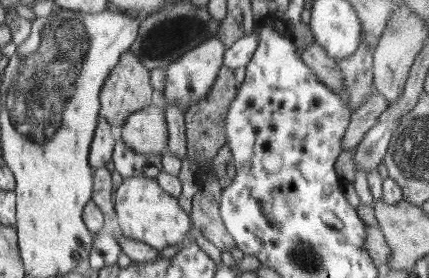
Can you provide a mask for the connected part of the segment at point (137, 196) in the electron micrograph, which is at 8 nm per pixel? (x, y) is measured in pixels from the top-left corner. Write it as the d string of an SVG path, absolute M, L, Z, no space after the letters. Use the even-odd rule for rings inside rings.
M127 177L114 194L114 209L124 235L157 250L180 243L190 229L190 217L178 205L178 199L160 186L156 178Z

